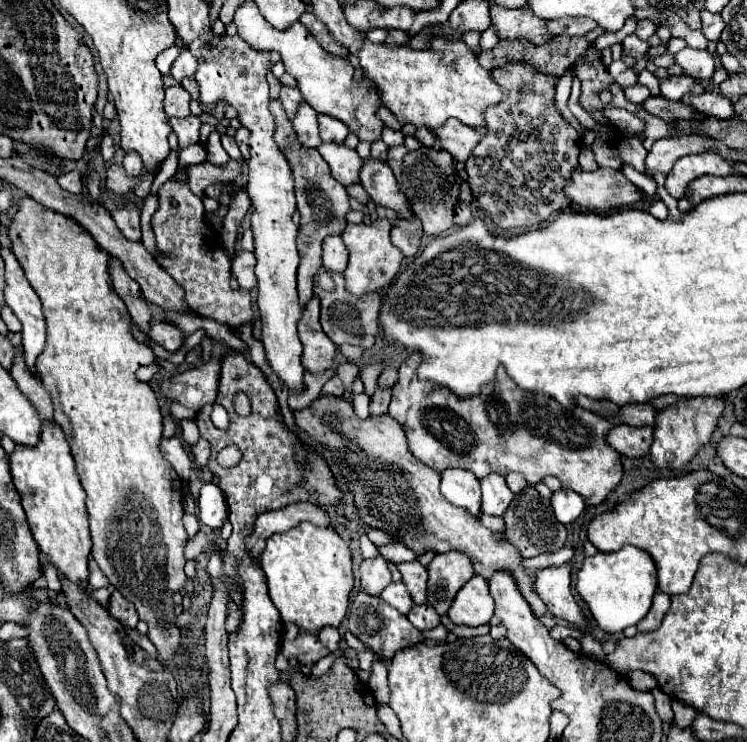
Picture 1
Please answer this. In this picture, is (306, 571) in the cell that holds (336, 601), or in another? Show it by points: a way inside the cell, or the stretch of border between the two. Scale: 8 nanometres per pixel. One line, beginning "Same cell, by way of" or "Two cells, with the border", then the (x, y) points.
Same cell, by way of (322, 588)

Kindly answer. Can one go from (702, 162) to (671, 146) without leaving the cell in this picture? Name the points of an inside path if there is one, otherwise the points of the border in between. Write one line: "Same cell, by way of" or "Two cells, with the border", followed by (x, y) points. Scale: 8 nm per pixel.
Two cells, with the border (667, 175), (673, 168), (673, 165), (681, 157), (687, 155), (712, 150), (721, 154), (725, 159), (730, 160)

